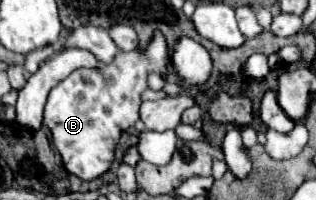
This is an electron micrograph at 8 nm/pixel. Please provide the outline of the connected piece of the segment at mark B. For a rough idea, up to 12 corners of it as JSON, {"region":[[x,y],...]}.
{"region":[[145,49],[77,69],[51,89],[43,125],[69,173],[109,171],[137,121],[147,75],[171,63]]}

